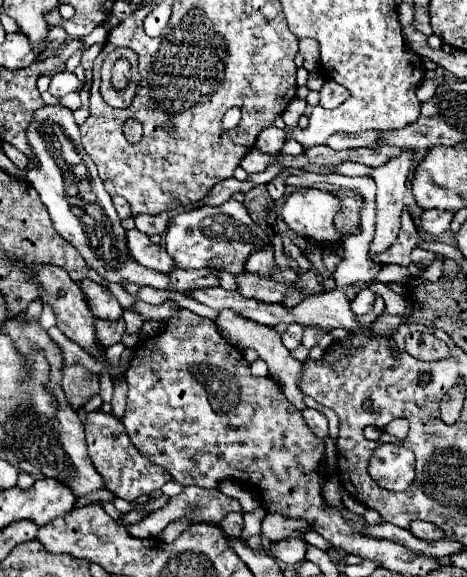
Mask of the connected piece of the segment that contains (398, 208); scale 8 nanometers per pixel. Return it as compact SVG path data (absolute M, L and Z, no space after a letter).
M407 151L407 153L401 153L399 157L389 159L385 165L371 169L371 177L377 183L377 199L375 199L375 205L377 205L375 217L377 219L375 219L375 237L373 237L371 247L369 247L369 257L377 257L379 253L385 253L397 239L399 219L403 213L403 193L405 193L405 183L407 183L411 159L413 159L413 155Z

